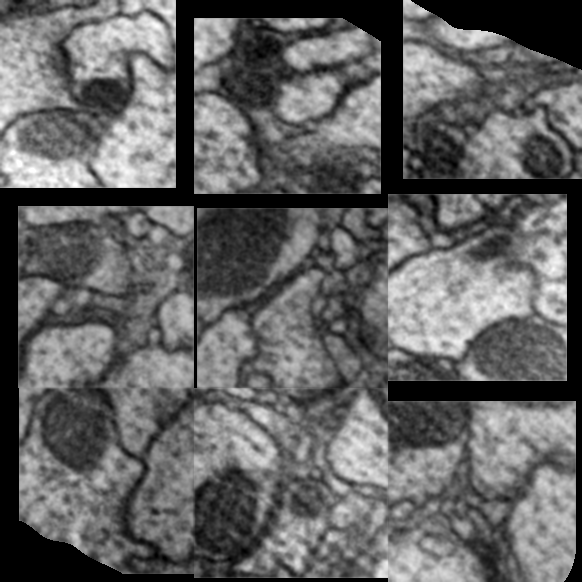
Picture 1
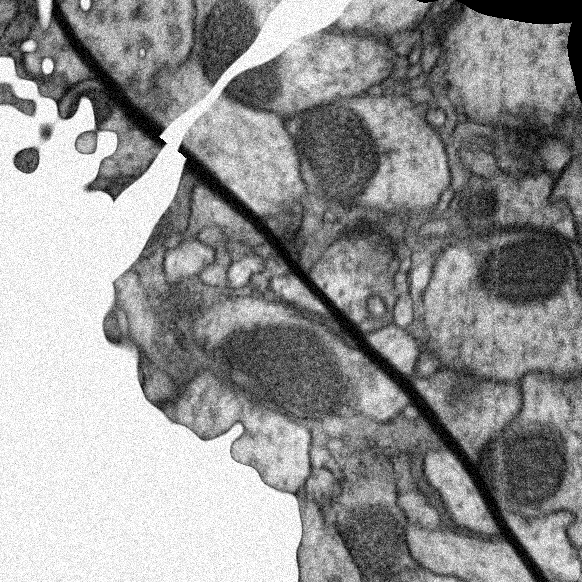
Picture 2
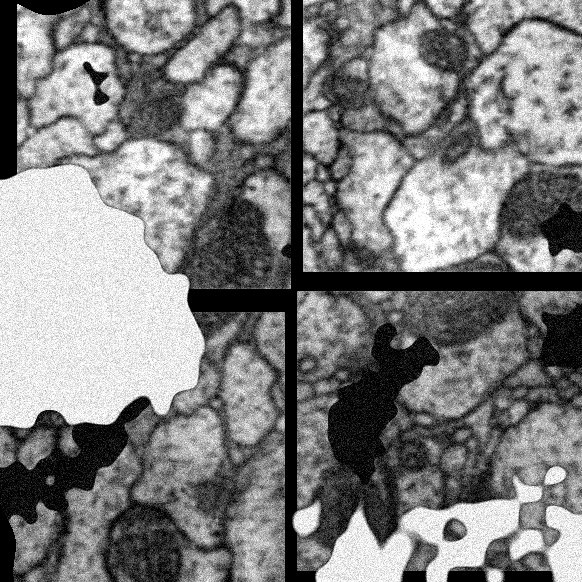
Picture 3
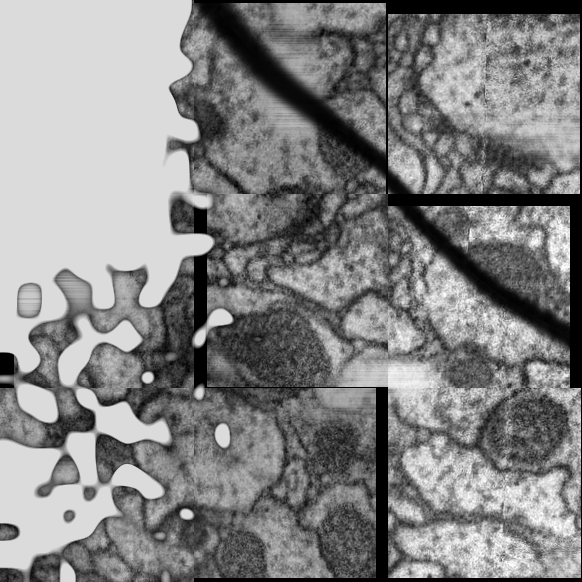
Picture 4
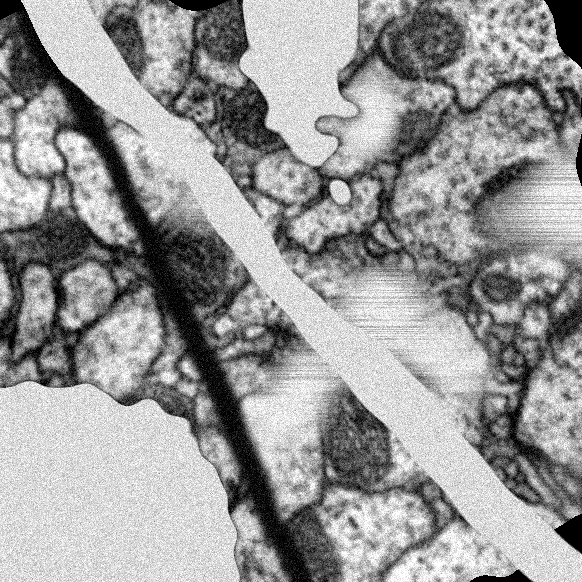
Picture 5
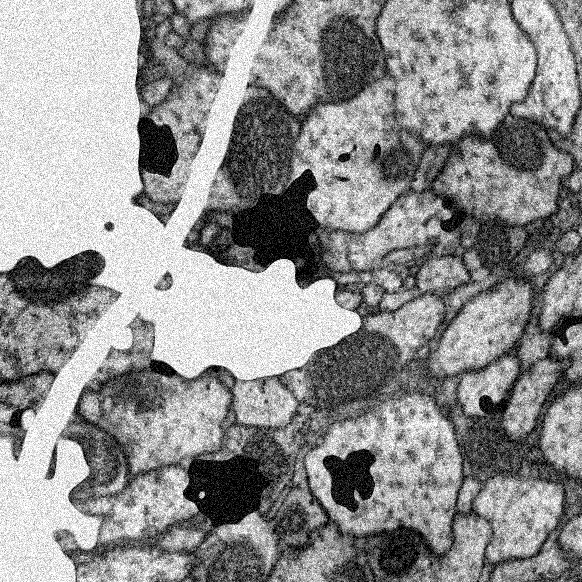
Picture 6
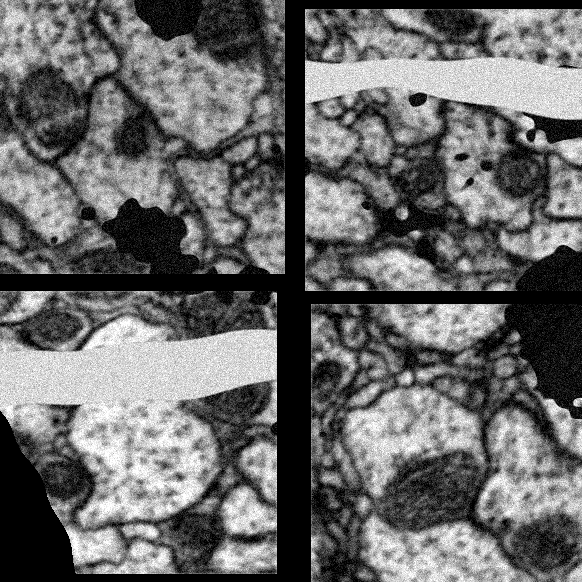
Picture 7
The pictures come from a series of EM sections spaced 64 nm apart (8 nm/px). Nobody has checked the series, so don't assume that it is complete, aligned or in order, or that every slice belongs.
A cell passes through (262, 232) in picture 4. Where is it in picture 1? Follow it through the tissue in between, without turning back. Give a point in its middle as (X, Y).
(391, 239)

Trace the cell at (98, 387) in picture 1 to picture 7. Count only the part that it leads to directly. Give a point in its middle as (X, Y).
(117, 164)

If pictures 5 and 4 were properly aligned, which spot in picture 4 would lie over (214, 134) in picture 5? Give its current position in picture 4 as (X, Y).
(293, 451)

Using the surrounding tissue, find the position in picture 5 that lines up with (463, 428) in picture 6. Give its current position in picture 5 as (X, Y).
(89, 242)

